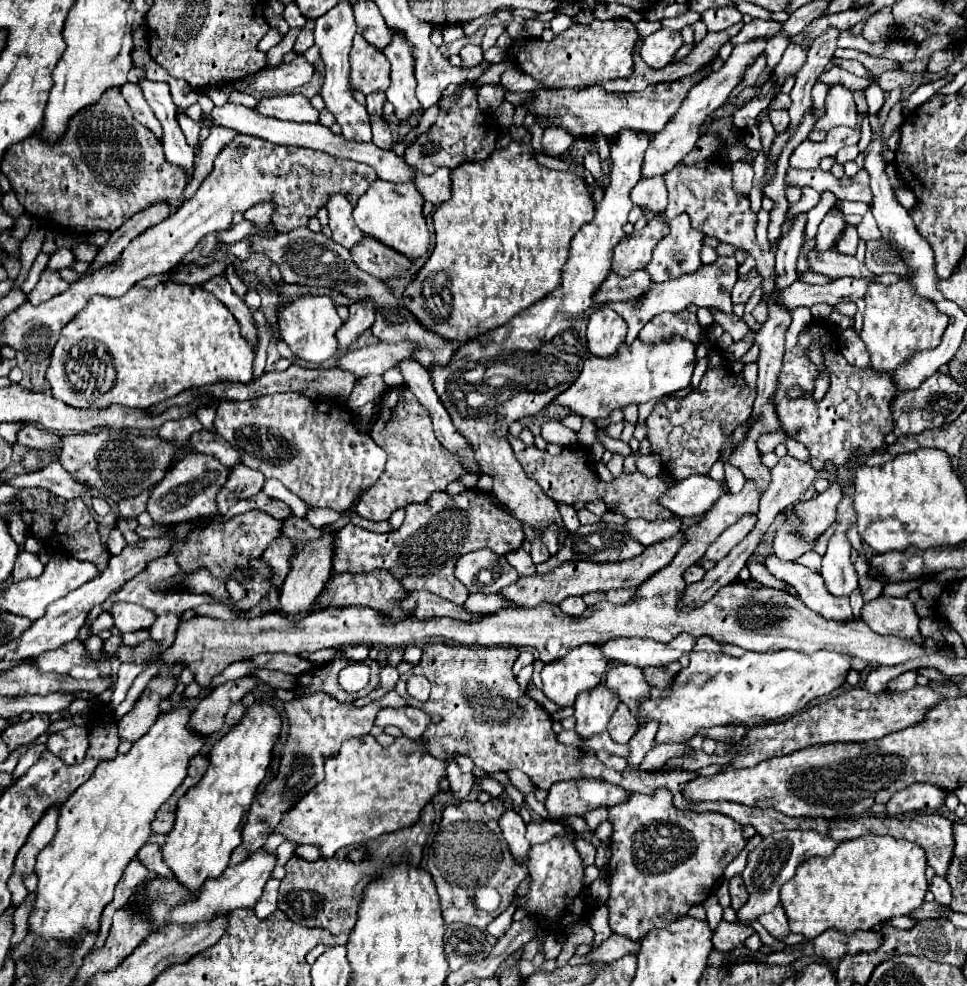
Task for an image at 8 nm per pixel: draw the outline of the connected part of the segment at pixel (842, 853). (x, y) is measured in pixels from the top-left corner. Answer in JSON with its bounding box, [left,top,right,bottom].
[780,834,926,940]

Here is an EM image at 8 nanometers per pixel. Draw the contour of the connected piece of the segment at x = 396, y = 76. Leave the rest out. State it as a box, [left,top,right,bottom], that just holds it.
[384,30,420,120]

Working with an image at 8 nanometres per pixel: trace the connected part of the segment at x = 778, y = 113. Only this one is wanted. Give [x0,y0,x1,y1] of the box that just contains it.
[770,110,788,132]

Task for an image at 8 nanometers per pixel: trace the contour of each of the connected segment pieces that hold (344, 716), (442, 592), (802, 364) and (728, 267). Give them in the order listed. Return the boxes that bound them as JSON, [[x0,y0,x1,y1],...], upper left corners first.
[[230,692,406,866],[332,488,524,606],[776,320,896,470],[610,256,736,346]]

